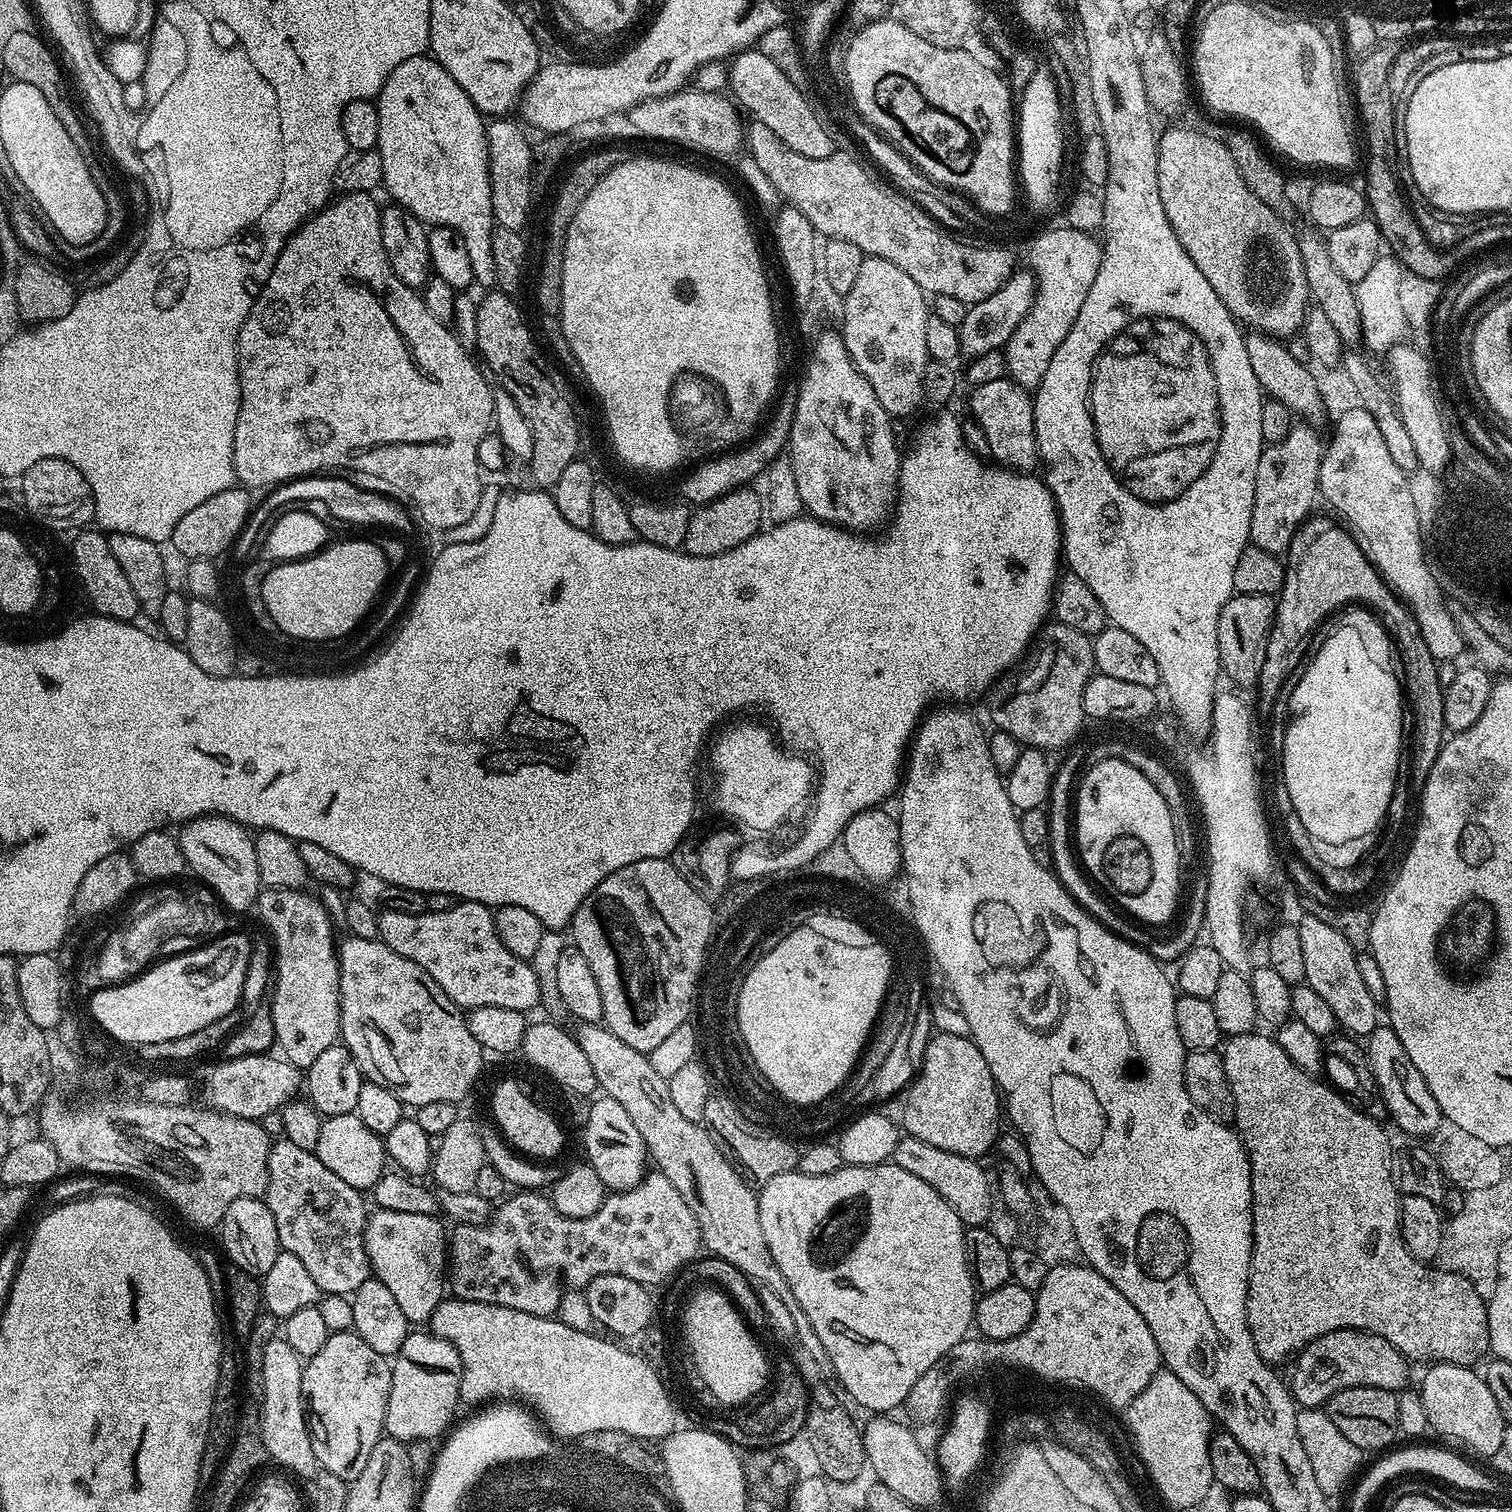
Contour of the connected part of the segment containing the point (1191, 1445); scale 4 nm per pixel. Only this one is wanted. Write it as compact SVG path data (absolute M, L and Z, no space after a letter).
M1161 1370L1154 1378L1150 1378L1150 1386L1138 1394L1128 1403L1126 1409L1128 1415L1128 1428L1131 1438L1138 1438L1143 1449L1145 1460L1152 1466L1152 1473L1148 1476L1151 1483L1156 1483L1159 1497L1167 1497L1172 1504L1187 1505L1196 1501L1197 1497L1204 1493L1205 1485L1212 1470L1210 1468L1210 1442L1214 1435L1214 1421L1209 1416L1206 1406L1198 1402L1194 1390L1182 1382L1182 1378L1175 1376L1173 1372Z

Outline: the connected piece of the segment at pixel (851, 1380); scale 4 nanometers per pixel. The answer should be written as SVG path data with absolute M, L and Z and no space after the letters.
M895 1162L870 1166L850 1164L834 1170L834 1174L817 1176L793 1170L763 1181L761 1188L764 1189L759 1189L758 1192L758 1214L762 1218L762 1234L766 1234L766 1244L774 1262L794 1290L799 1306L802 1306L807 1318L810 1318L815 1334L822 1340L822 1346L825 1347L832 1363L831 1371L836 1372L841 1386L862 1407L869 1408L869 1413L888 1414L891 1413L891 1408L896 1408L899 1404L901 1407L907 1401L914 1382L918 1382L918 1378L922 1378L922 1374L926 1374L926 1370L930 1370L930 1366L934 1366L934 1362L938 1362L938 1358L942 1358L946 1350L958 1346L958 1342L962 1342L973 1327L978 1289L966 1262L964 1249L966 1225L958 1218L958 1214L954 1214L954 1210L945 1202L942 1194L934 1190L934 1186L926 1186L922 1178L910 1174L910 1170L902 1170L902 1166L898 1166Z

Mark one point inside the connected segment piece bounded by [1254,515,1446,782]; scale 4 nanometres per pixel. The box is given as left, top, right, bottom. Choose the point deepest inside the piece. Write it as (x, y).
(1327, 567)

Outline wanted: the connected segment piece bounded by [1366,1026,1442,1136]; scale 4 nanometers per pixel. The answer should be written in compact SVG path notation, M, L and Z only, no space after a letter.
M1391 1026L1376 1027L1366 1037L1366 1051L1368 1066L1376 1082L1379 1099L1386 1112L1392 1115L1393 1122L1412 1136L1439 1133L1442 1128L1442 1117L1438 1102L1434 1102L1434 1094L1430 1094L1430 1086L1426 1086L1422 1074L1418 1074L1418 1066L1410 1062L1410 1054L1406 1054L1396 1031Z

